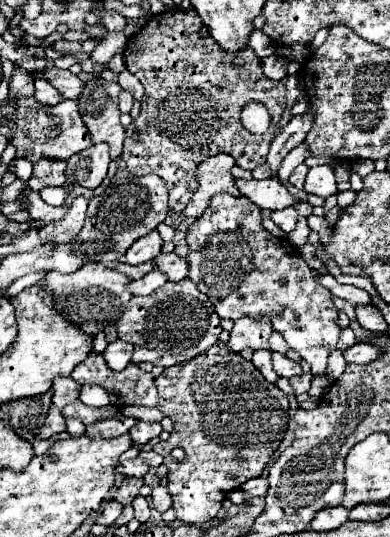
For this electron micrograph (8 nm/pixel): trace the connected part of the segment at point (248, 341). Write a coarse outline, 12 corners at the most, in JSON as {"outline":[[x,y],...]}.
{"outline":[[250,317],[234,321],[228,347],[268,349],[272,325]]}

